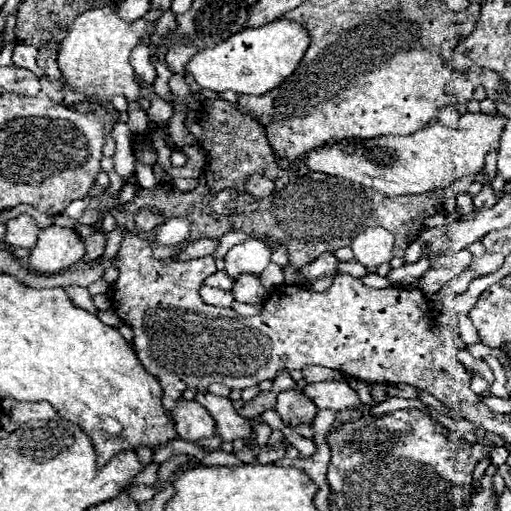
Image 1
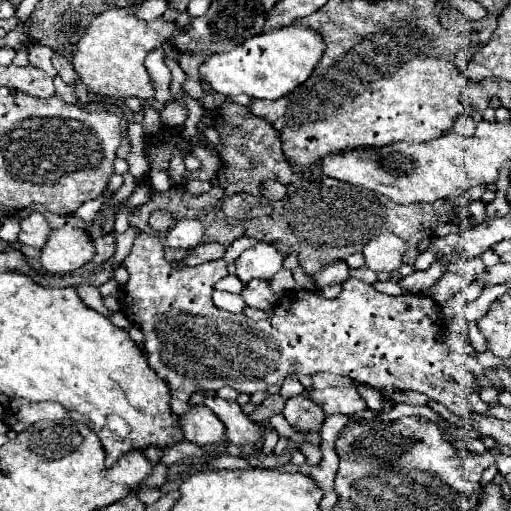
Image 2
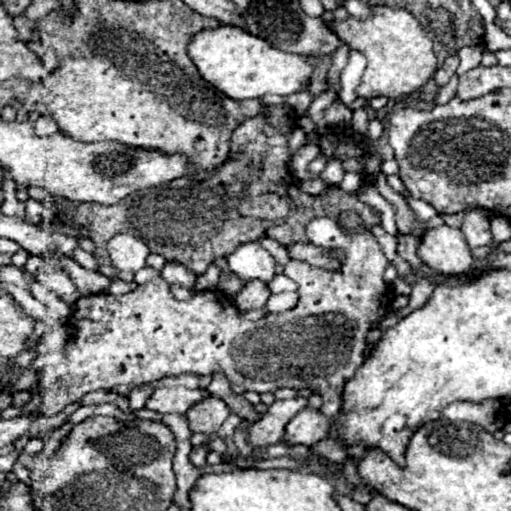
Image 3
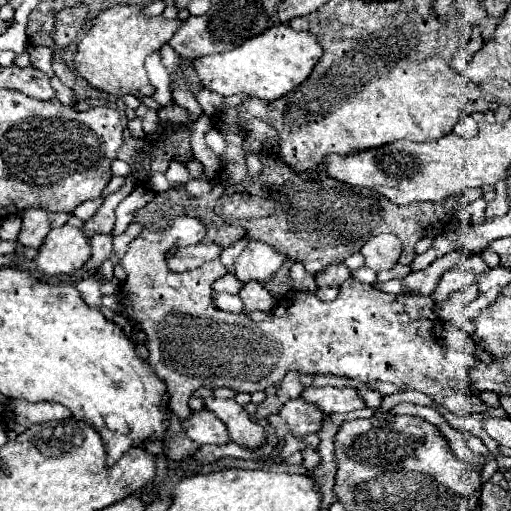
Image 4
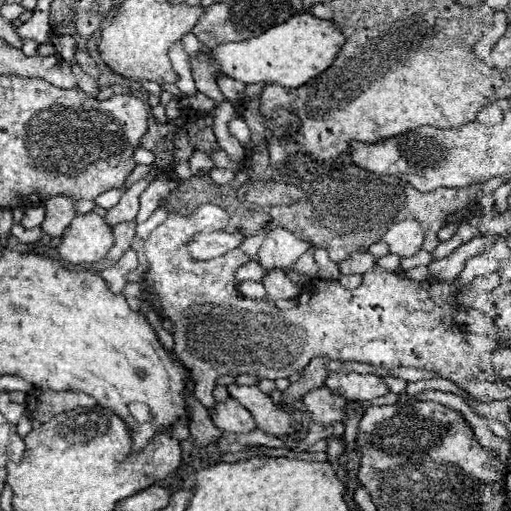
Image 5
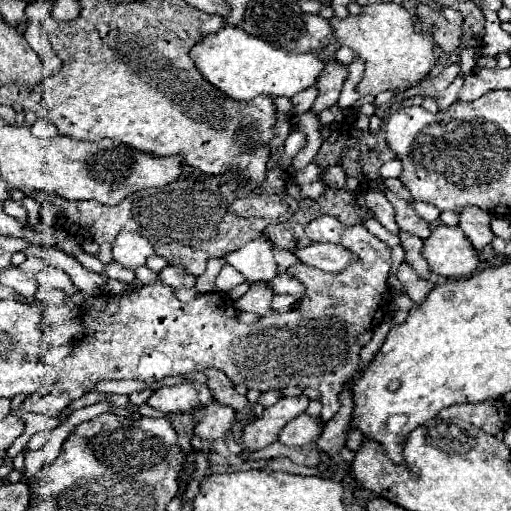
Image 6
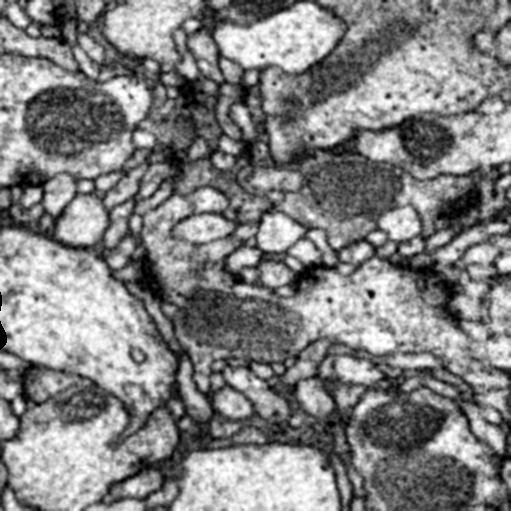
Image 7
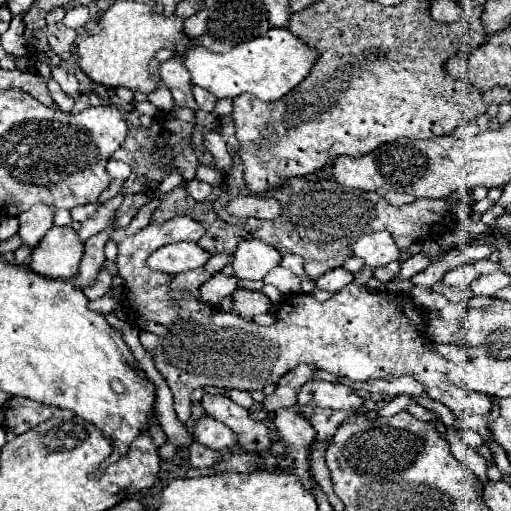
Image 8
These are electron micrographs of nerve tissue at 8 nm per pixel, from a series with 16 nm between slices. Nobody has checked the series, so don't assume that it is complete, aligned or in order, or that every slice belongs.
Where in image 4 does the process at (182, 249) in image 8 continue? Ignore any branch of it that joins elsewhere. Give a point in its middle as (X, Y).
(185, 258)

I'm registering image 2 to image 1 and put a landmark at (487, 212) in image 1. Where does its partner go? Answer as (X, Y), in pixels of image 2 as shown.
(500, 221)

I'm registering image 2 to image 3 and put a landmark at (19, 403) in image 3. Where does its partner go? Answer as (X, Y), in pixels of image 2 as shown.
(491, 403)

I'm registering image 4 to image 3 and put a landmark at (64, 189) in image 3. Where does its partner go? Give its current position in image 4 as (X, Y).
(446, 189)

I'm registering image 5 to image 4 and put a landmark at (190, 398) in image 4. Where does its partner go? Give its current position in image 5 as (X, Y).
(215, 386)

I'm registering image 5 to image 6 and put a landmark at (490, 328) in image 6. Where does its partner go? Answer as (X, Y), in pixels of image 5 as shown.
(44, 316)

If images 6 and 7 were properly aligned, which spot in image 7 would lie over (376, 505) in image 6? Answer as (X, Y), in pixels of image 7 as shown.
(153, 475)

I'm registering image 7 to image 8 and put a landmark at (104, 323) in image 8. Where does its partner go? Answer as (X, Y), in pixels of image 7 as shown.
(126, 293)

